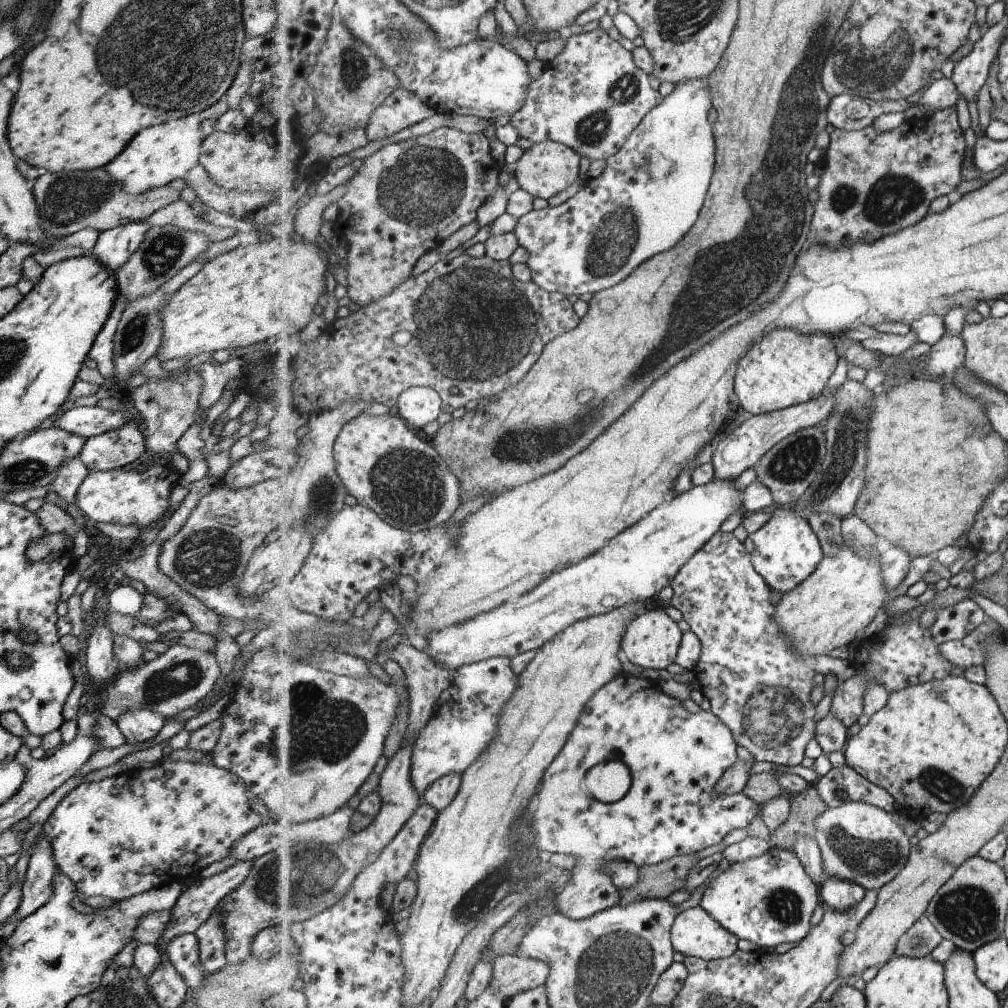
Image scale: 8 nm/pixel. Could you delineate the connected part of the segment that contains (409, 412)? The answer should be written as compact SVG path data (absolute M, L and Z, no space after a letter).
M414 386L403 392L395 409L411 426L419 432L429 422L437 420L444 412L444 401L436 388L428 386Z

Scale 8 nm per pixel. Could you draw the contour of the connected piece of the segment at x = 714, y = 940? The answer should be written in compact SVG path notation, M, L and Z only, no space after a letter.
M701 904L678 914L672 943L684 957L717 961L737 953L739 939L721 926Z

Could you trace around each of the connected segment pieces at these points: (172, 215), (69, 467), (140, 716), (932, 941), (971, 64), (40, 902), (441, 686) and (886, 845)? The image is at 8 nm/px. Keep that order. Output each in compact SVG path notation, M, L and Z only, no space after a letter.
M180 199L172 200L163 208L158 208L150 214L144 222L148 228L152 226L173 225L186 231L201 230L205 236L217 234L217 228L205 224L205 221L198 220L191 213L191 207Z
M78 456L74 459L67 459L58 466L55 478L52 480L48 490L56 493L61 500L71 504L76 497L78 486L83 482L86 475L87 470L78 459Z
M146 709L123 713L115 720L117 728L124 736L124 742L129 744L151 740L164 722L164 718L158 712Z
M925 914L899 939L896 955L930 957L931 952L943 942L943 938L939 929Z
M1007 14L1003 22L989 28L980 41L974 43L974 49L969 56L956 63L952 81L958 88L958 93L966 100L979 96L981 88L987 82L991 62L998 58L998 52L1007 36Z
M43 834L39 836L39 840L35 844L33 851L31 852L31 856L29 858L27 868L25 874L23 876L23 882L21 885L21 901L19 902L19 906L15 913L13 913L4 923L12 921L14 918L21 920L25 918L27 915L30 915L34 910L37 910L40 906L43 906L52 895L52 878L57 874L56 864L54 860L51 859L52 850L50 847L50 842L48 838Z
M398 644L391 652L392 658L400 665L406 676L407 688L409 690L410 712L407 730L409 738L417 739L427 722L431 720L431 710L435 702L446 691L458 677L459 669L452 669L447 665L436 661L425 651L419 651L410 644Z
M851 801L840 807L829 807L819 814L816 820L816 839L819 841L825 877L831 875L859 883L867 892L877 892L905 868L912 849L909 836L895 820L892 813L884 808L869 804L867 801Z

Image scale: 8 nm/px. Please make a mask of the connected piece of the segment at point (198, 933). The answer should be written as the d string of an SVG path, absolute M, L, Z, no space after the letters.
M217 904L216 908L212 911L212 913L209 915L209 918L202 923L201 926L198 926L195 929L195 932L193 933L196 936L197 942L198 942L198 961L201 965L202 971L206 972L206 974L211 974L212 972L218 971L223 965L226 964L226 958L224 955L224 944L225 944L225 937L224 932L222 929L222 926L220 925L220 915L218 914L218 906Z

